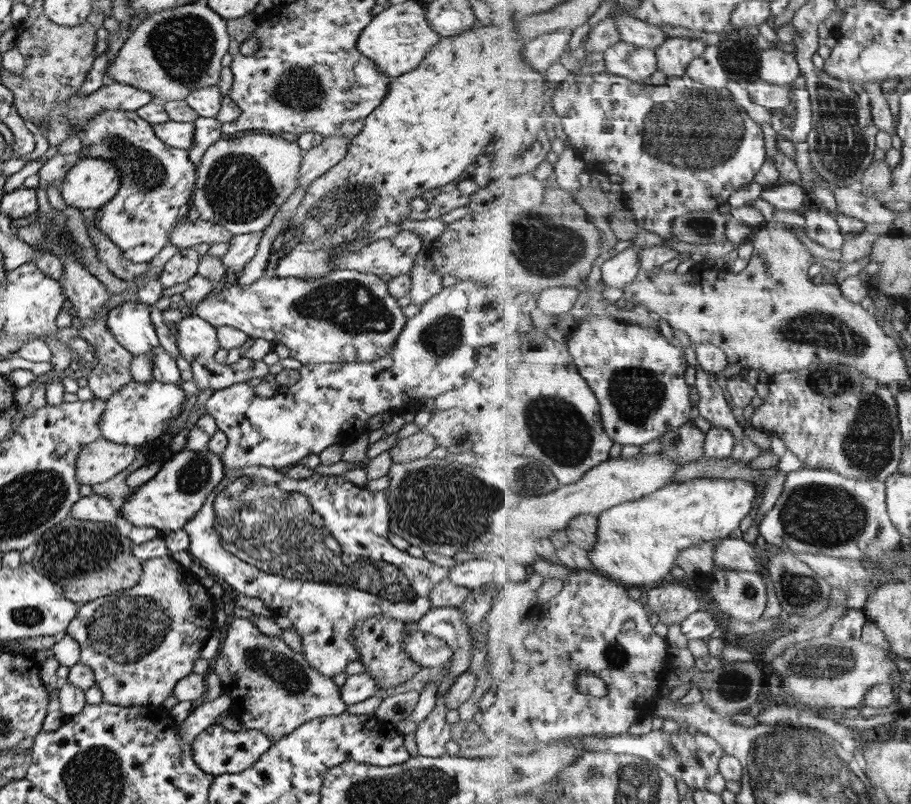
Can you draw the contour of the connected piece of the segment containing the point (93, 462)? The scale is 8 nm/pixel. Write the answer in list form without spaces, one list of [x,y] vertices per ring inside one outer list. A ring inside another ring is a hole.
[[[103,438],[86,444],[76,456],[74,477],[79,485],[109,480],[133,462],[135,447],[115,444]]]

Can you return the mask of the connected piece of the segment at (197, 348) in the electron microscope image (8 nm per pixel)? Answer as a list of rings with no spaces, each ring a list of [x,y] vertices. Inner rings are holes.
[[[193,314],[184,316],[180,322],[173,324],[171,330],[174,331],[175,344],[182,357],[189,363],[192,373],[192,381],[197,386],[197,394],[202,390],[219,391],[229,387],[231,384],[245,383],[251,378],[262,379],[269,373],[268,366],[259,360],[249,360],[240,357],[236,362],[229,366],[213,361],[213,354],[218,349],[216,341],[216,328],[205,320],[201,320]]]

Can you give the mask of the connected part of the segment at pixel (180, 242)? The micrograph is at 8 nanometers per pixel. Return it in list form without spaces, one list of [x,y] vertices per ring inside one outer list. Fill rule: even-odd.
[[[185,219],[175,230],[169,232],[169,245],[177,249],[193,247],[205,242],[212,245],[228,242],[231,236],[233,234],[228,234],[219,225],[210,225],[209,222],[201,219],[193,220],[193,222]]]

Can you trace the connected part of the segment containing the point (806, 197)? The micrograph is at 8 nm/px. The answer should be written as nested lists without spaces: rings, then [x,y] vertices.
[[[787,183],[785,185],[765,187],[761,198],[781,210],[801,211],[805,209],[811,197],[807,189],[801,184]]]

